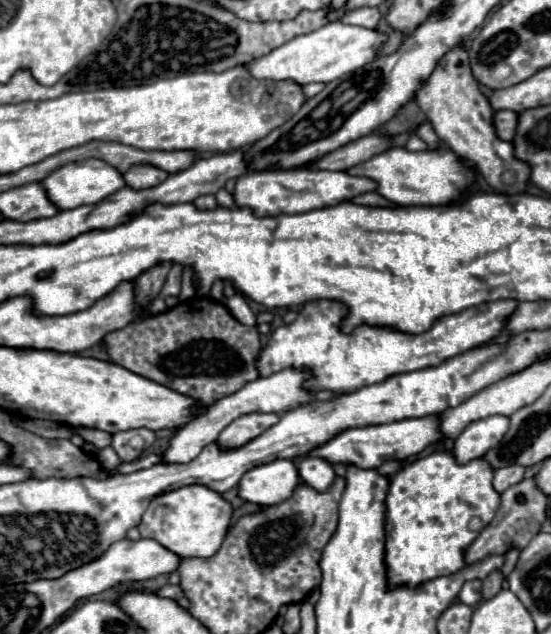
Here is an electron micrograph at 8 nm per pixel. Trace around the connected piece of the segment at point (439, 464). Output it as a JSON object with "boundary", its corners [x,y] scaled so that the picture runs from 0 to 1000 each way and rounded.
{"boundary":[[[791,711],[759,727],[744,730],[722,743],[708,759],[708,774],[701,784],[701,891],[704,891],[704,920],[719,923],[762,923],[770,916],[817,907],[835,901],[842,888],[842,866],[868,847],[868,841],[893,822],[897,809],[907,800],[907,778],[893,765],[897,740],[871,721],[846,733],[828,730],[820,715]]]}

